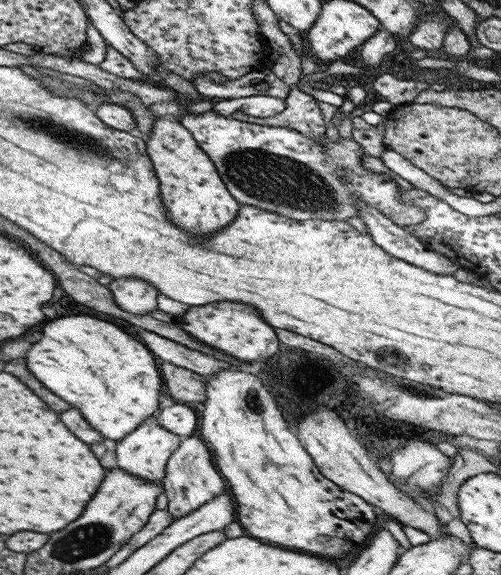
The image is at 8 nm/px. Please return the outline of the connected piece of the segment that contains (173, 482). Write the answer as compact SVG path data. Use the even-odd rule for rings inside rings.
M193 435L181 438L177 448L167 459L161 484L162 492L165 492L167 498L166 512L175 519L198 510L201 504L219 496L225 488L205 444L200 438Z

